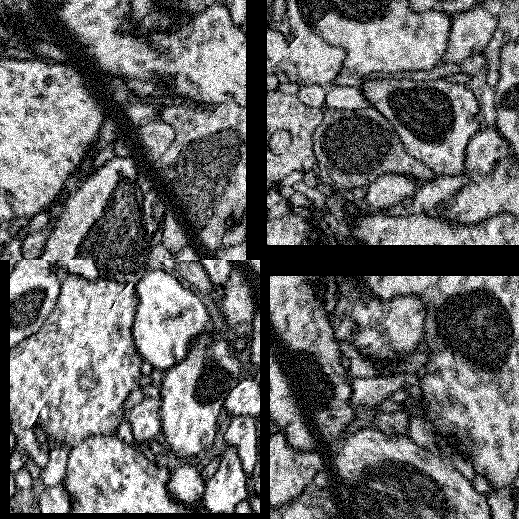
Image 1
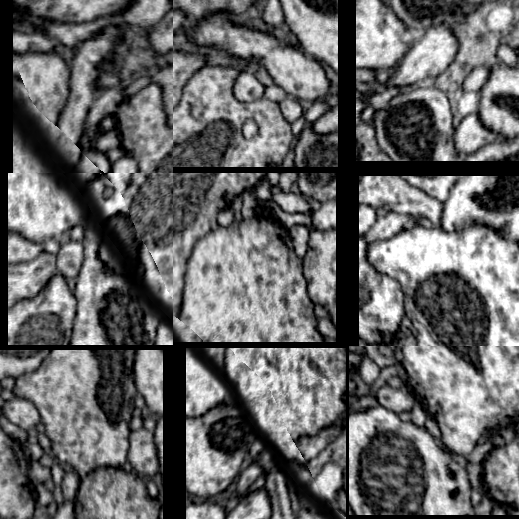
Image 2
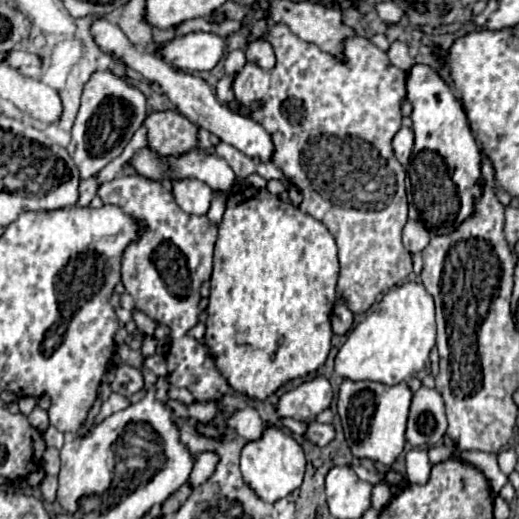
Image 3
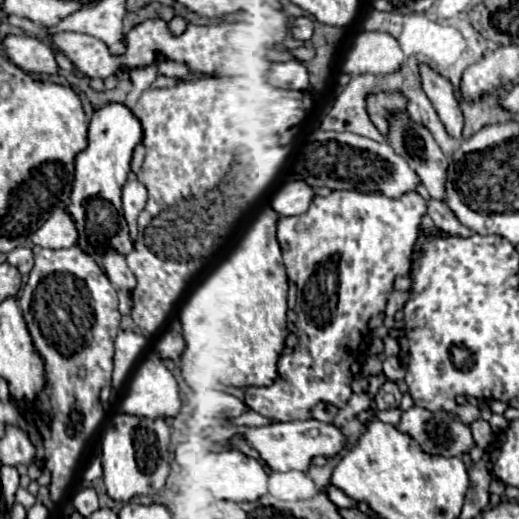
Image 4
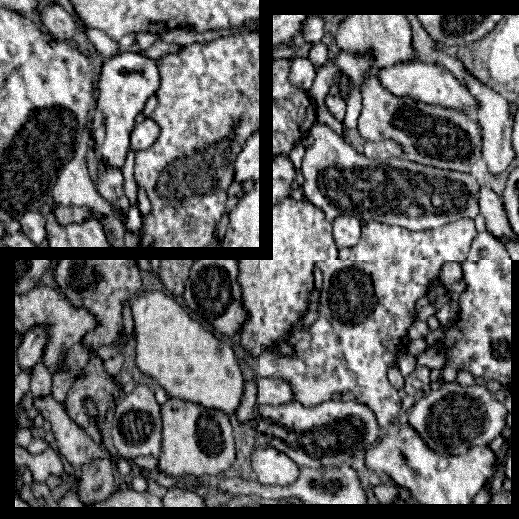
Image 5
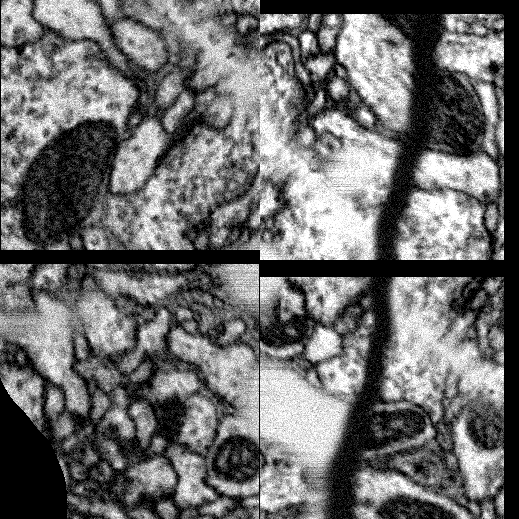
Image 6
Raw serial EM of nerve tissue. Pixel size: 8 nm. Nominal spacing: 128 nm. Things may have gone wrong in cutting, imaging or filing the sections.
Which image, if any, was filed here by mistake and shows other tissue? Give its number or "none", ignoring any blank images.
none

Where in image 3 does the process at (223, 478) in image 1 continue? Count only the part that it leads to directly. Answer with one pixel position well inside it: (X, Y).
(349, 498)

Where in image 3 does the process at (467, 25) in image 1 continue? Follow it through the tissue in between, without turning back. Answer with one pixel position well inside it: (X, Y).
(189, 93)

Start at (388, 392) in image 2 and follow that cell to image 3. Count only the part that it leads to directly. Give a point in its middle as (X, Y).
(124, 375)

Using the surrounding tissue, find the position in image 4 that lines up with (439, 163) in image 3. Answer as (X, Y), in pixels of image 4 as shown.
(96, 209)

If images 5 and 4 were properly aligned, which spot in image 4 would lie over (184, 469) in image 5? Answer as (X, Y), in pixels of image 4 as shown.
(130, 496)

